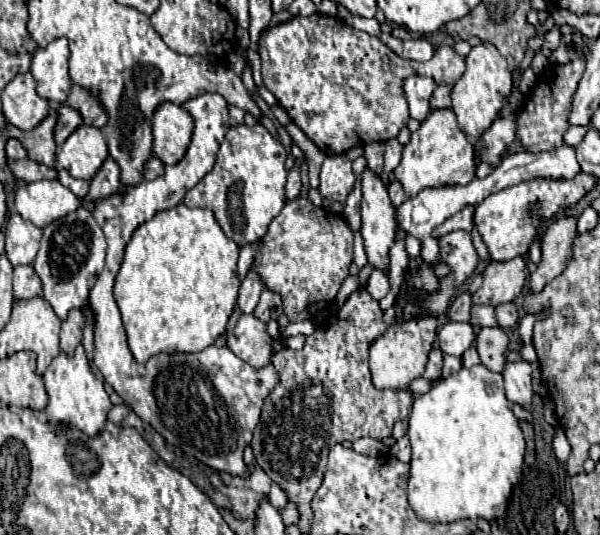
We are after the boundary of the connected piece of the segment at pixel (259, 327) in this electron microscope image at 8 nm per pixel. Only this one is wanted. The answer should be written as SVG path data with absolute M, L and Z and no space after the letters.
M242 315L232 331L226 333L228 349L238 355L248 365L262 369L270 365L270 337L266 333L266 323L258 321L254 315Z

